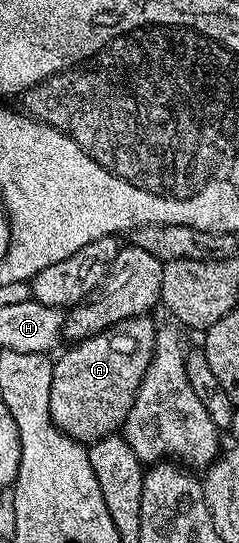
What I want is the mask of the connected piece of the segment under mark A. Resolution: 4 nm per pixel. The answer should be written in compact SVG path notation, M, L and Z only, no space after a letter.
M141 316L122 320L119 326L69 345L69 350L53 361L50 416L66 436L76 442L91 444L123 427L154 356L157 323L150 319Z

